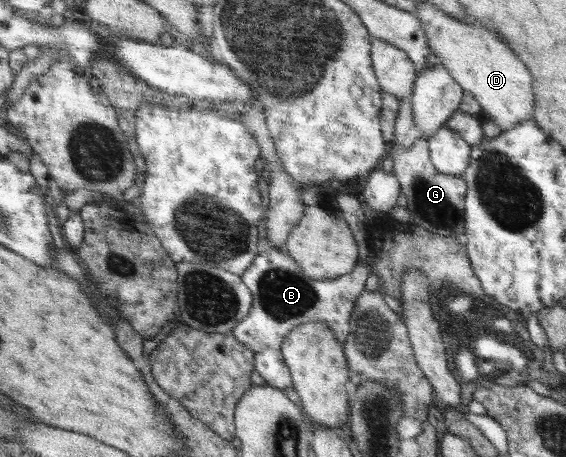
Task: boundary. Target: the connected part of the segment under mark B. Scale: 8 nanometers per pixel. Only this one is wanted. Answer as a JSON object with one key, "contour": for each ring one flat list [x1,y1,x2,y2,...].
{"contour":[[273,248,269,252,263,252,259,257,254,258,250,269,240,276,242,282,253,295,253,304,250,312,235,326,233,335,235,340,244,344,256,355,255,372,259,382,281,389,293,388,293,376,290,374,290,367,286,365,282,354,282,345,285,338,299,325,308,322,321,321,328,324,334,330,339,342,345,342,350,334,350,319,353,317,354,305,358,301,358,295,365,290,367,278,372,267,369,263,359,263,352,273,342,277,331,279,313,279,306,275,302,266,291,257,283,248]]}

